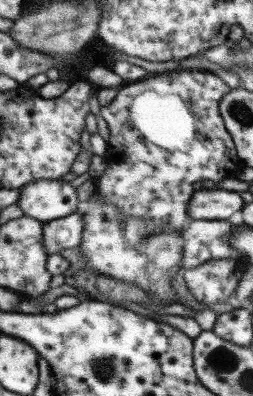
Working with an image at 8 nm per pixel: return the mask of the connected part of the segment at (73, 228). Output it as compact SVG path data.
M79 203L76 211L69 216L42 225L42 243L47 255L57 255L64 249L78 247L81 244L82 214L87 207L88 204Z

